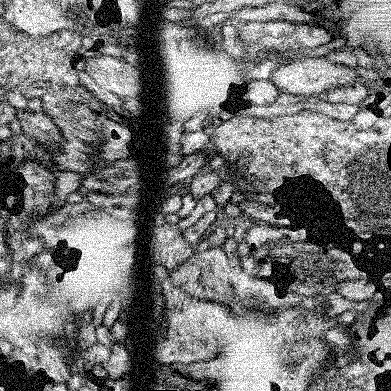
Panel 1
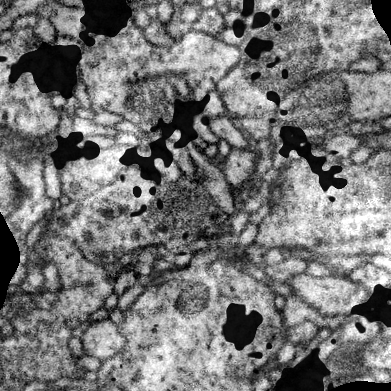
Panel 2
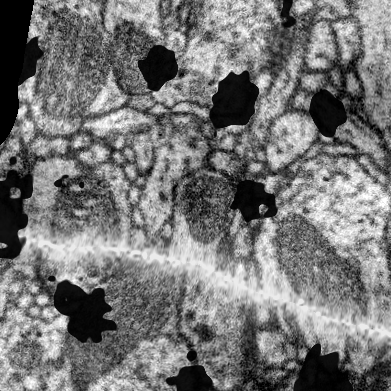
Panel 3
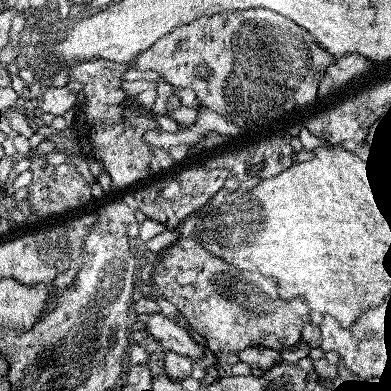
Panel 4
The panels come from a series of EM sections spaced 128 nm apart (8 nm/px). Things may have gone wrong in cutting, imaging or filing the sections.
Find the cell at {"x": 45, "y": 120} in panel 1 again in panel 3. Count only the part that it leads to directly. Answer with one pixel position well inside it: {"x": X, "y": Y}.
{"x": 273, "y": 349}

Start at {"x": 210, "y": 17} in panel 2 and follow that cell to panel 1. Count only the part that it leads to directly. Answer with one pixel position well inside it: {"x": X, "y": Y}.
{"x": 212, "y": 372}

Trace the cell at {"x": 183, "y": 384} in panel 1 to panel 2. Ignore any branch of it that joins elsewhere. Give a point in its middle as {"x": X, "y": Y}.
{"x": 184, "y": 15}

